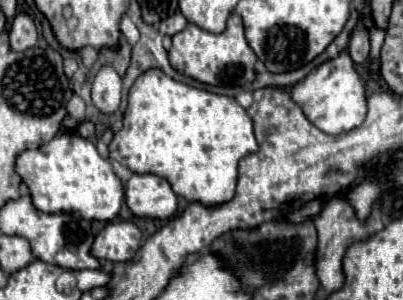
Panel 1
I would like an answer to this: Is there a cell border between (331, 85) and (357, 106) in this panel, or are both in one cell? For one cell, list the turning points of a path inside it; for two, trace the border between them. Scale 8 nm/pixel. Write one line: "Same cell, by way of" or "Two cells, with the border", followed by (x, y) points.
Same cell, by way of (348, 103)

